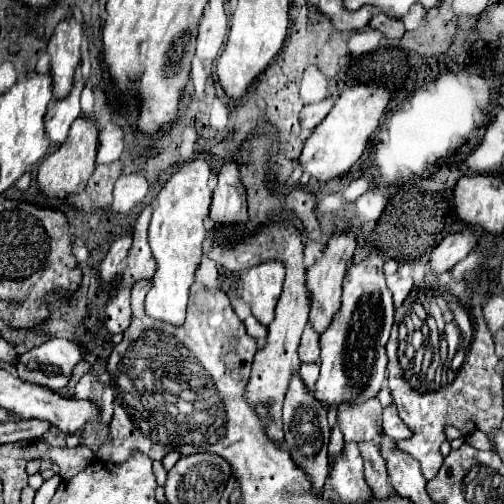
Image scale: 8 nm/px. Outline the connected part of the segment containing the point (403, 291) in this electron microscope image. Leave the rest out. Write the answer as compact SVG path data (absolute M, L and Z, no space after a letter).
M406 262L402 264L392 276L386 278L388 280L388 288L390 292L394 294L394 306L400 306L406 296L410 294L410 288L412 288L412 266Z

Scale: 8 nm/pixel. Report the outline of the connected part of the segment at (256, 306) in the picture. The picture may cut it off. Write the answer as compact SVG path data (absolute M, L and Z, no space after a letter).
M268 260L258 266L236 272L240 296L252 308L258 322L268 324L274 316L276 300L282 292L284 282L284 264L280 260Z

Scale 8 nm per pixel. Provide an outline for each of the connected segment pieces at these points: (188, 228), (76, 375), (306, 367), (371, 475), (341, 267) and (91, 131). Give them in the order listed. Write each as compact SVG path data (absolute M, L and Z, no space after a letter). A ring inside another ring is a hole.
M202 154L182 162L162 186L148 228L148 242L158 262L158 270L152 278L154 286L146 296L146 314L174 326L184 324L190 286L194 282L194 272L202 258L202 242L206 238L204 220L208 216L212 200L212 190L208 186L210 172L212 168Z
M82 360L82 362L78 362L76 366L74 366L74 370L72 370L72 376L70 376L70 382L68 382L68 386L66 386L66 392L68 392L68 396L74 396L74 386L76 386L76 382L84 376L84 374L88 374L90 372L90 362L88 360Z
M310 362L310 364L302 364L300 366L300 376L304 380L304 384L308 384L308 388L314 388L316 380L318 380L318 364L316 362Z
M358 442L358 448L360 448L360 456L364 460L364 478L366 478L368 486L372 488L374 496L382 498L382 496L396 494L394 488L388 486L384 460L378 452L378 446L374 442Z
M346 230L342 232L334 232L326 244L326 248L322 250L322 258L318 262L314 262L308 272L306 272L306 286L310 290L312 296L312 308L310 308L310 322L312 326L316 326L316 332L324 332L324 328L328 328L332 316L338 312L340 308L340 296L342 296L342 278L346 272L348 262L352 260L356 248L356 234L348 234Z
M76 118L70 134L64 144L60 144L52 154L44 158L38 166L38 188L46 196L58 196L60 192L72 194L84 190L88 178L94 174L96 168L96 150L98 150L98 122L94 118Z

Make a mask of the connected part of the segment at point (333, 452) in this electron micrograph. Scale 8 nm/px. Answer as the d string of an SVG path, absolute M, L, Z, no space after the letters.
M334 424L332 434L330 434L330 448L328 448L328 452L330 452L330 456L332 456L332 458L336 458L336 456L340 454L340 446L344 446L344 436L342 436L340 426L338 426L338 424Z

